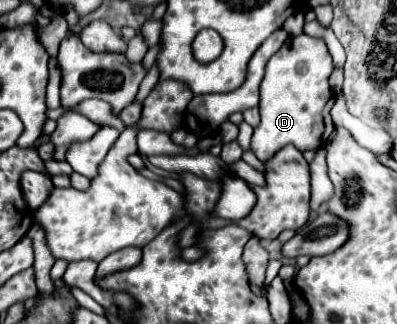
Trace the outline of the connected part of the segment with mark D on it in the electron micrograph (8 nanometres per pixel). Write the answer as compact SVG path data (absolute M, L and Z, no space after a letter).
M290 37L269 59L261 83L261 123L251 139L251 149L259 161L269 161L279 149L289 143L299 151L309 151L325 145L335 129L329 115L335 103L335 95L329 85L331 73L331 55L325 41L319 37Z

